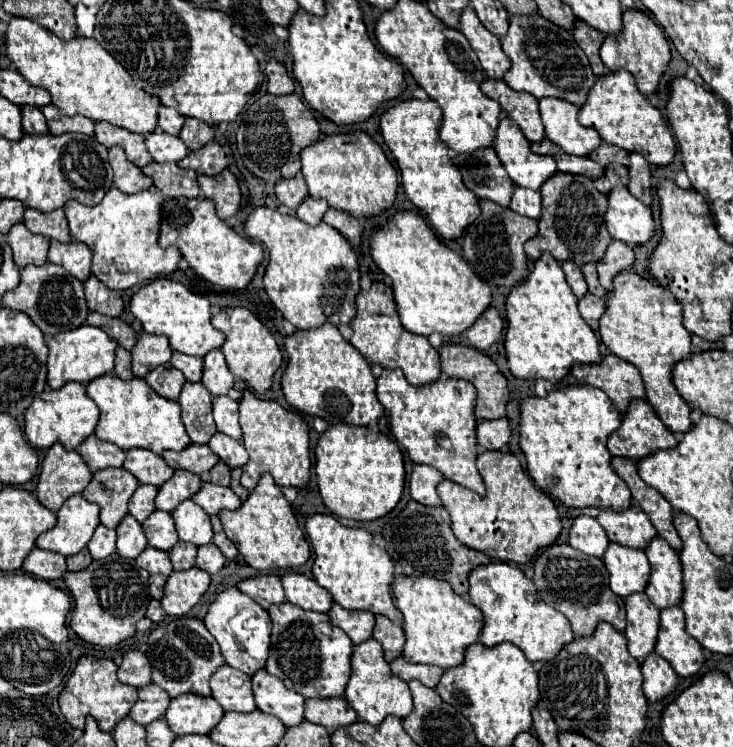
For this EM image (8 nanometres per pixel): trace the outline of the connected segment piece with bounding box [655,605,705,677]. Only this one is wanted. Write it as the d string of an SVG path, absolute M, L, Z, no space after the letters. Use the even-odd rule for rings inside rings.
M679 605L661 611L655 651L671 663L677 675L689 677L701 669L705 657L701 645L685 631L683 619L683 609Z

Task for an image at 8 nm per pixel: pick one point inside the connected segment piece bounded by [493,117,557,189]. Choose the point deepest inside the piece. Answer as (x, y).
(528, 169)

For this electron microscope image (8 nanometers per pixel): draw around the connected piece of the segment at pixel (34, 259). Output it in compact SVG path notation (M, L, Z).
M23 223L11 227L11 231L7 233L7 245L11 247L13 259L19 267L25 267L29 263L41 265L43 261L47 261L49 239L31 233Z

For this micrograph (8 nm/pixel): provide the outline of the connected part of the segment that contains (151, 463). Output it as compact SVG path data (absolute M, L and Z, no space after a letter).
M139 447L127 451L127 459L123 467L129 473L133 473L139 483L151 483L155 487L163 485L175 473L175 469L171 469L159 455Z

